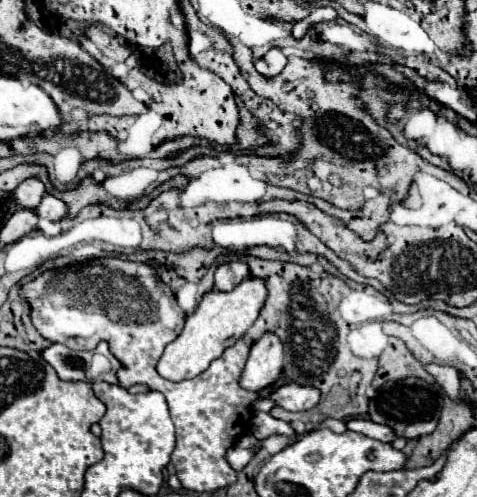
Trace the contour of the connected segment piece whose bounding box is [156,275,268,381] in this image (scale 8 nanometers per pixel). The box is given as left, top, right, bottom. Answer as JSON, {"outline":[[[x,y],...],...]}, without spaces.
{"outline":[[[248,275],[232,291],[212,289],[204,293],[198,307],[186,317],[184,331],[172,343],[168,343],[164,355],[156,365],[158,373],[168,381],[182,381],[182,379],[192,379],[200,375],[210,365],[212,359],[222,355],[222,351],[228,345],[234,345],[240,337],[246,335],[246,331],[258,319],[264,307],[266,295],[268,295],[266,281],[254,275]]]}

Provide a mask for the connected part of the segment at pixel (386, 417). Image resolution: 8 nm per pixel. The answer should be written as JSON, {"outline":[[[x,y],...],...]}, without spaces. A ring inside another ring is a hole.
{"outline":[[[406,377],[400,381],[388,381],[384,383],[378,391],[376,397],[370,401],[370,419],[376,423],[384,423],[384,425],[392,425],[392,429],[396,429],[398,437],[406,437],[406,439],[418,439],[422,435],[428,435],[436,429],[438,419],[440,419],[440,407],[442,407],[442,399],[440,399],[442,389],[434,383],[426,383],[424,379],[418,377]]]}

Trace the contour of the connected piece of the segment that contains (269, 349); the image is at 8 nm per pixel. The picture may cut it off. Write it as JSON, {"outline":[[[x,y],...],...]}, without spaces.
{"outline":[[[264,333],[250,347],[250,355],[240,385],[248,391],[260,391],[272,385],[280,377],[282,365],[284,365],[284,351],[280,337],[276,333]]]}

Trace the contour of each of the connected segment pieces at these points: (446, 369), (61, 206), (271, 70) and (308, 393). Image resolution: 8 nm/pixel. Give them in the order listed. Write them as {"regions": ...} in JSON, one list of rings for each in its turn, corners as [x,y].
{"regions":[[[[428,363],[426,371],[430,375],[434,375],[434,379],[442,385],[442,389],[454,399],[458,401],[458,391],[460,391],[460,373],[450,367],[450,365],[436,365],[436,363]]],[[[46,193],[46,195],[42,197],[42,203],[36,207],[36,213],[38,213],[40,217],[50,219],[50,221],[58,221],[58,219],[62,219],[62,217],[68,213],[68,205],[66,205],[62,199]]],[[[270,49],[264,57],[260,57],[254,63],[256,71],[264,77],[276,77],[284,69],[284,65],[286,65],[286,57],[282,55],[280,49]]],[[[290,381],[286,385],[280,385],[268,395],[276,405],[284,407],[286,411],[306,411],[312,409],[320,401],[320,389],[312,385],[302,385],[296,381]]]]}

